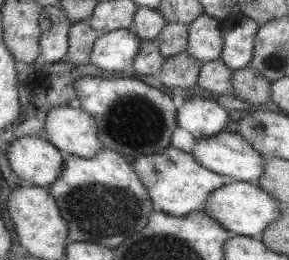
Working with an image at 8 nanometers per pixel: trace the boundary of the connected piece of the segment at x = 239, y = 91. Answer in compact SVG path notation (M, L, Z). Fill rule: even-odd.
M250 67L231 72L231 89L237 97L248 97L242 101L250 103L266 103L270 98L270 82Z

